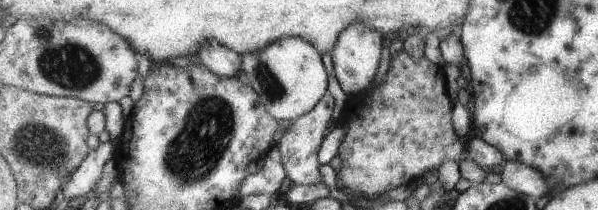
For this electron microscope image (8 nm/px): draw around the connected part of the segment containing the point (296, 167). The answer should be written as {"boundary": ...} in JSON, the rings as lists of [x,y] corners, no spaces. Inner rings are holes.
{"boundary":[[[327,93],[311,112],[300,116],[290,124],[289,128],[283,130],[282,138],[277,143],[279,150],[281,150],[288,178],[293,184],[313,186],[313,184],[323,182],[323,176],[319,170],[319,150],[321,150],[321,142],[328,134],[329,122],[331,122],[333,112],[335,112],[333,108],[335,108],[335,98]]]}

